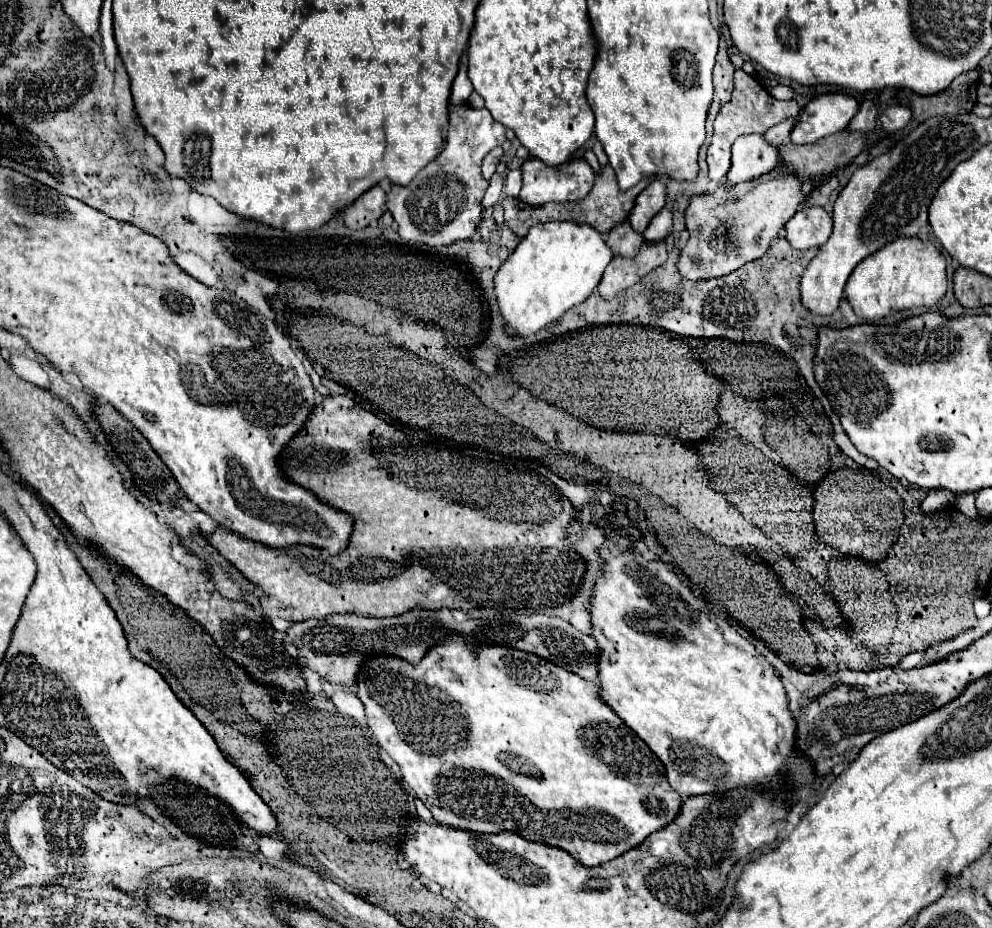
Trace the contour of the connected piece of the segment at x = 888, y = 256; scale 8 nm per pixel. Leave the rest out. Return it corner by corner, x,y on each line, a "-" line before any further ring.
919,237
897,239
877,253
869,255
851,273
845,285
845,297
855,315
869,323
885,323
897,313
905,313
917,307
933,307
947,291
945,257
933,243
923,243

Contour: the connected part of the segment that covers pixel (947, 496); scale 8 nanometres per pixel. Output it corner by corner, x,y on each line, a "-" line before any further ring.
931,489
927,491
927,497
921,503
921,511
929,513
946,509
952,506
956,501
955,494
945,489

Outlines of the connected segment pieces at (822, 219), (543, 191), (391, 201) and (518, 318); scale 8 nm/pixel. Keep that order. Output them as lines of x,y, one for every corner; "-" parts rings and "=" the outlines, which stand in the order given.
823,207
799,209
787,221
787,239
795,249
821,247
833,229
833,219
=
529,157
523,167
523,189
519,193
519,199
525,201
527,205
539,207
545,205
549,201
555,203
563,203
563,201
581,201
593,187
595,181
595,171
591,169
591,165
585,159
573,159
565,165
557,165
557,167
549,167
543,161
539,161
537,157
=
451,105
449,131
441,155
423,167
409,187
393,185
387,195
387,209
399,227
401,239
427,249
449,247
455,241
471,239
481,223
481,197
487,189
487,181
481,177
481,159
503,141
505,127
487,109
=
569,221
531,227
493,279
505,331
511,337
527,337
557,321
567,309
585,301
595,291
611,259
611,249
593,227

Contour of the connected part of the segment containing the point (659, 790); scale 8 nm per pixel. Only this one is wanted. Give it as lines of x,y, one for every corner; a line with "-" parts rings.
447,637
447,641
437,645
437,649
431,649
427,657
419,661
419,665
409,665
407,661
397,661
393,657
369,659
365,663
365,669
361,669
357,685
359,685
359,699
365,705
369,727
379,739
379,745
401,767
403,781
417,793
417,797
425,803
425,807
433,813
433,817
441,825
483,835
497,835
511,831
527,841
563,849
585,867
597,867
635,849
651,833
661,831
669,823
673,823
675,817
681,813
683,799
671,789
665,765
649,749
649,745
633,729
629,729
625,721
601,699
597,685
533,653
521,653
509,647
489,647
489,645
479,647
475,653
471,645
465,645
465,641
461,641
461,637

